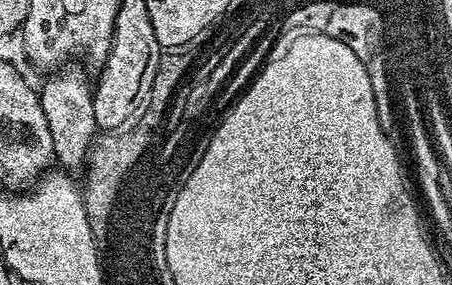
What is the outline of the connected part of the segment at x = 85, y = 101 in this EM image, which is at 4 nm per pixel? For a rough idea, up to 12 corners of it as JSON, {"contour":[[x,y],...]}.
{"contour":[[60,65],[40,87],[57,164],[85,168],[98,128],[91,80]]}

